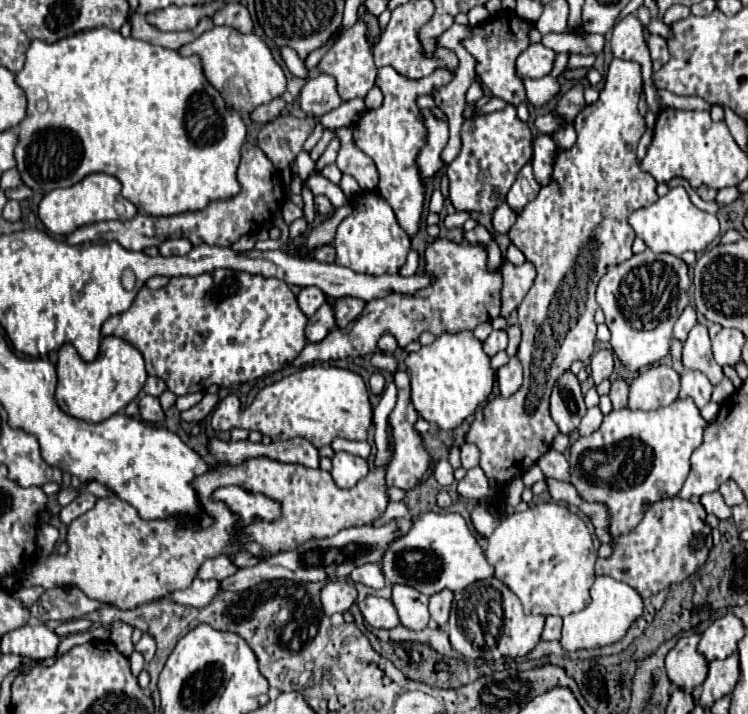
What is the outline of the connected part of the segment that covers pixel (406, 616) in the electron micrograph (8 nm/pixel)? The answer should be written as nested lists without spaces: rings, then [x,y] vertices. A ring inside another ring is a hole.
[[[394,585],[392,587],[392,603],[398,611],[400,623],[408,629],[420,631],[428,625],[428,597],[420,591],[412,589],[410,585]]]

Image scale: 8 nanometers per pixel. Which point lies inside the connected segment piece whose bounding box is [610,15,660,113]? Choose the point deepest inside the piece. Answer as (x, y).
(627, 42)

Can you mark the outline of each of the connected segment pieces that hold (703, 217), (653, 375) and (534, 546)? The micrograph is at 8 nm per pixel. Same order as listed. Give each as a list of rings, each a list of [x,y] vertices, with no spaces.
[[[682,185],[670,189],[664,197],[660,197],[650,207],[634,211],[628,221],[636,231],[636,235],[654,253],[670,253],[676,257],[680,257],[684,251],[700,253],[718,237],[718,217],[694,207]]]
[[[652,365],[630,383],[630,409],[658,409],[678,399],[680,375],[668,365]]]
[[[534,503],[526,511],[508,515],[500,521],[500,525],[488,537],[486,559],[496,569],[496,577],[518,595],[526,613],[566,617],[584,609],[590,601],[588,589],[594,581],[594,563],[598,559],[598,551],[592,545],[592,535],[586,523],[578,515],[570,513],[558,503]]]

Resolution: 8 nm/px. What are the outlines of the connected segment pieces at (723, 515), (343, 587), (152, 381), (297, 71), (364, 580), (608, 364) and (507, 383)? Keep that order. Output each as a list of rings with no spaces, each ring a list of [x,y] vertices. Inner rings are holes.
[[[718,491],[702,495],[702,497],[700,497],[700,503],[704,505],[704,509],[706,509],[706,511],[712,511],[720,521],[726,521],[726,519],[730,519],[730,517],[732,517],[730,507],[724,503],[724,499],[722,499],[722,495],[720,495]]]
[[[330,581],[322,589],[322,607],[330,617],[334,613],[346,613],[356,603],[356,587],[350,581]]]
[[[148,377],[146,385],[144,385],[144,393],[152,395],[152,397],[160,397],[168,387],[164,385],[164,381],[160,381],[158,377]]]
[[[290,47],[282,48],[281,56],[292,75],[296,75],[296,77],[308,77],[308,69],[306,69],[304,61],[298,57],[298,53],[296,53],[294,49],[290,49]],[[286,55],[288,55],[288,57],[286,57]]]
[[[362,565],[362,567],[356,567],[350,573],[350,579],[354,583],[362,583],[362,585],[368,585],[372,589],[382,589],[386,585],[384,573],[382,573],[380,565]]]
[[[600,349],[592,355],[592,379],[598,385],[602,379],[608,379],[614,371],[614,355],[608,349]]]
[[[510,357],[508,365],[504,365],[496,371],[496,379],[498,379],[502,397],[510,397],[512,393],[516,393],[522,385],[522,365],[520,365],[518,357]]]

